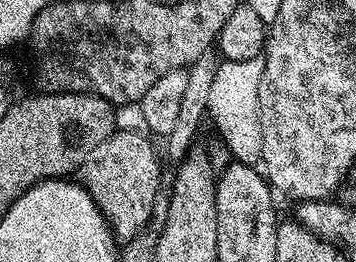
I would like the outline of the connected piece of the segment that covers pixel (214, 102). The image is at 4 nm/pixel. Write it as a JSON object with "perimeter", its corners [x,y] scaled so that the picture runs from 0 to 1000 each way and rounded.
{"perimeter":[[[739,206],[711,229],[624,233],[607,267],[584,389],[584,447],[598,458],[612,504],[632,534],[649,595],[669,618],[716,626],[736,607],[733,443],[728,439],[728,355],[744,275]]]}

